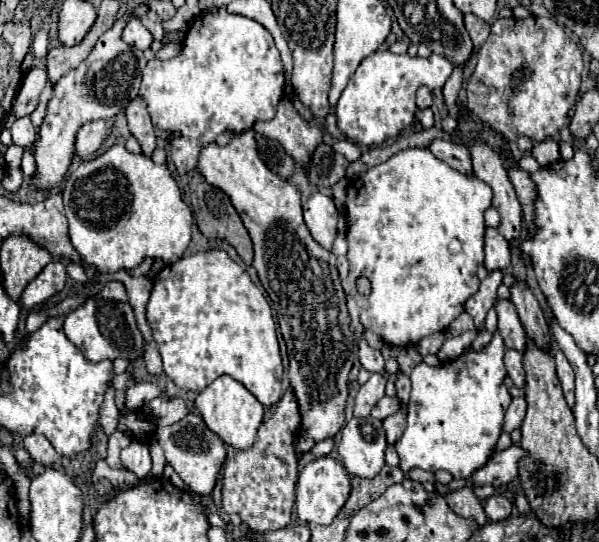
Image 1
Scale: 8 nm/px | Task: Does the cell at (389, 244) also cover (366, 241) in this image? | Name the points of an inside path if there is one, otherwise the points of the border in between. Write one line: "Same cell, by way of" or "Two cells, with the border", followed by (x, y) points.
Same cell, by way of (376, 242)

